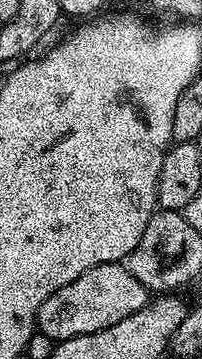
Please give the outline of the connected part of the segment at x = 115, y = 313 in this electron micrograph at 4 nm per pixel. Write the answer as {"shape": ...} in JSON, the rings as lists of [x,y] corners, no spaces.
{"shape":[[[115,262],[99,264],[95,268],[83,272],[83,276],[71,280],[71,284],[59,288],[51,296],[47,296],[47,300],[43,300],[43,304],[37,313],[36,329],[52,338],[54,343],[66,342],[68,338],[94,334],[103,328],[111,328],[111,324],[119,324],[119,320],[142,310],[145,303],[150,301],[150,298],[150,291],[146,290],[145,286],[131,274],[125,264]]]}

